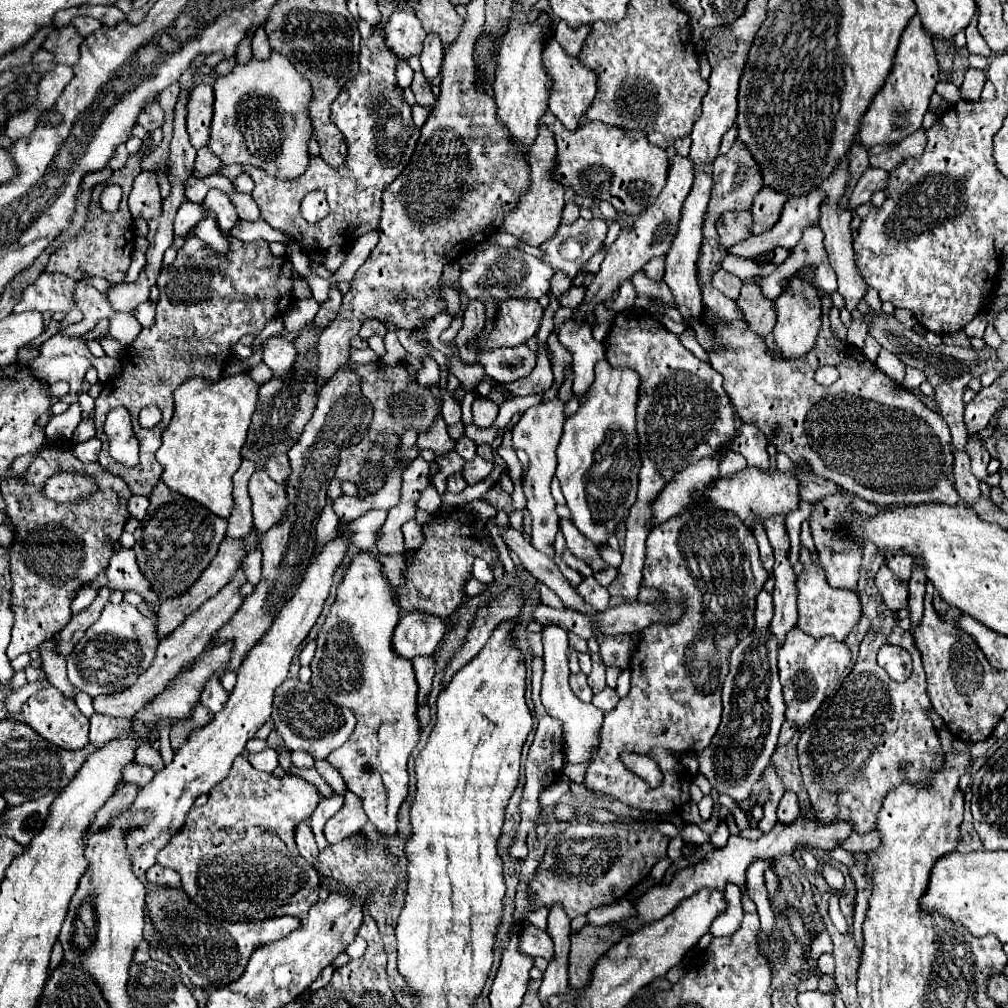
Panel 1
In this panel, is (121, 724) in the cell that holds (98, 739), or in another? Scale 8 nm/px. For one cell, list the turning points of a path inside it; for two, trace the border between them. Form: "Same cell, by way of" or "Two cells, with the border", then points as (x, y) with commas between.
Same cell, by way of (109, 729)

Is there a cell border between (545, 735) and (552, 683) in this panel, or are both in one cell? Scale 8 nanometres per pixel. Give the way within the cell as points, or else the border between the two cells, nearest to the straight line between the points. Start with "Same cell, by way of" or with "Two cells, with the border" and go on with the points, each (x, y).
Two cells, with the border (542, 658), (544, 659), (544, 673), (541, 681), (540, 698), (547, 713), (551, 717), (562, 721), (565, 763)

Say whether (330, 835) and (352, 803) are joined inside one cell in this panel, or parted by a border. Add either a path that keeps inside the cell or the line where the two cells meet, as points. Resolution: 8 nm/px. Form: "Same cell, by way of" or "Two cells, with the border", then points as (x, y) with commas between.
Same cell, by way of (342, 835)

